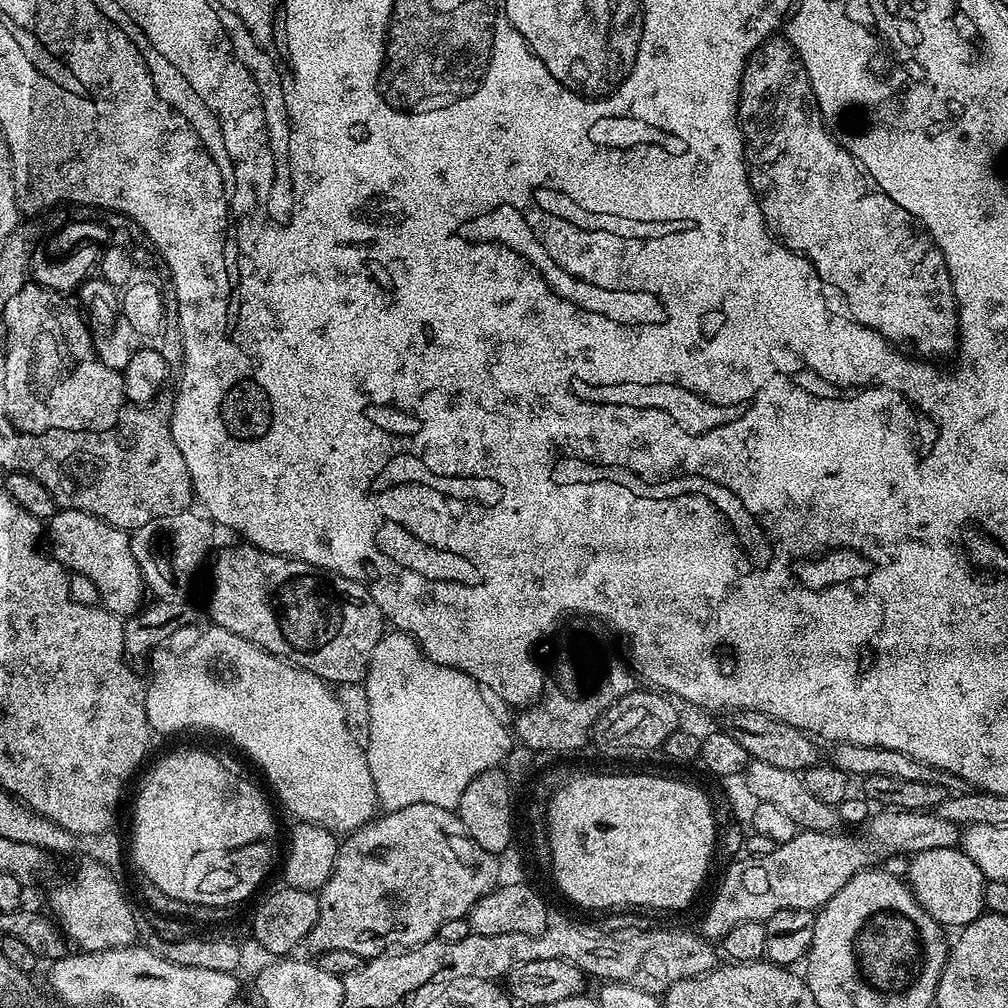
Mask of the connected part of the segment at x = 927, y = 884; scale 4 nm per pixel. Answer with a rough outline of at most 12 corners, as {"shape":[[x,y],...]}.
{"shape":[[959,847],[917,852],[906,883],[945,929],[985,911],[982,870]]}

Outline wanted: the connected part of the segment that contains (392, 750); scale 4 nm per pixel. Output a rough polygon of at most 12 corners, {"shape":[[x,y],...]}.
{"shape":[[385,631],[362,685],[381,809],[459,809],[513,748],[475,679]]}

